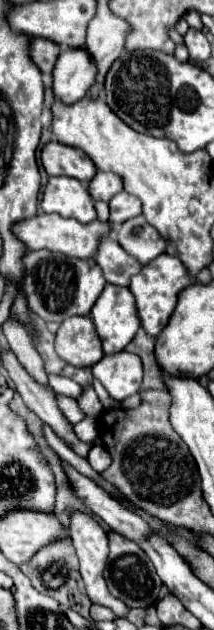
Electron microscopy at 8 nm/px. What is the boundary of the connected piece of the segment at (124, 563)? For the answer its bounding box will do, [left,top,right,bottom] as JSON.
[104,532,162,608]

